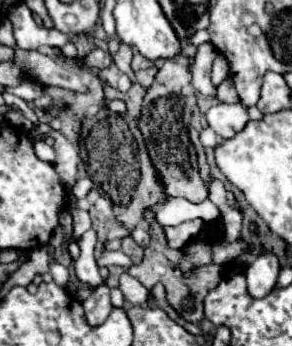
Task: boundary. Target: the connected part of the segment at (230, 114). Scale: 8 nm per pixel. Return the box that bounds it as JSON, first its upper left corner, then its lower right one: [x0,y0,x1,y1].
[206,103,250,139]

